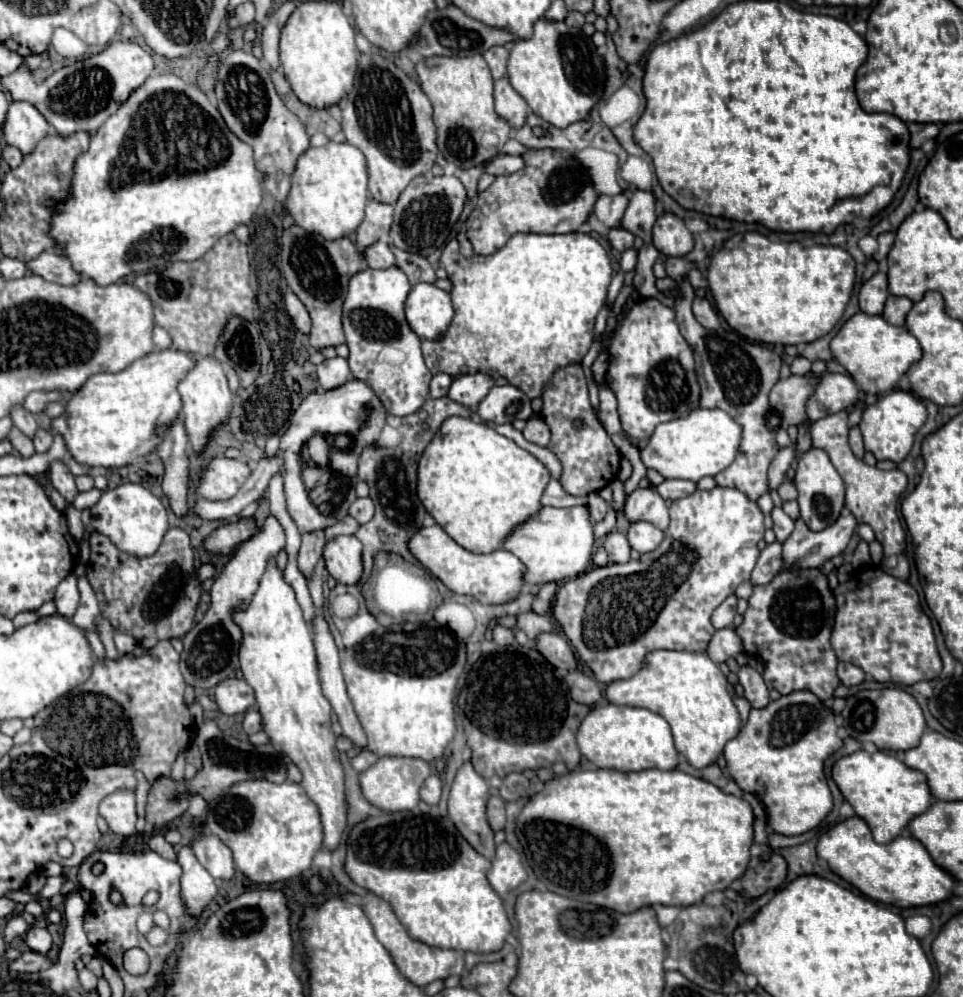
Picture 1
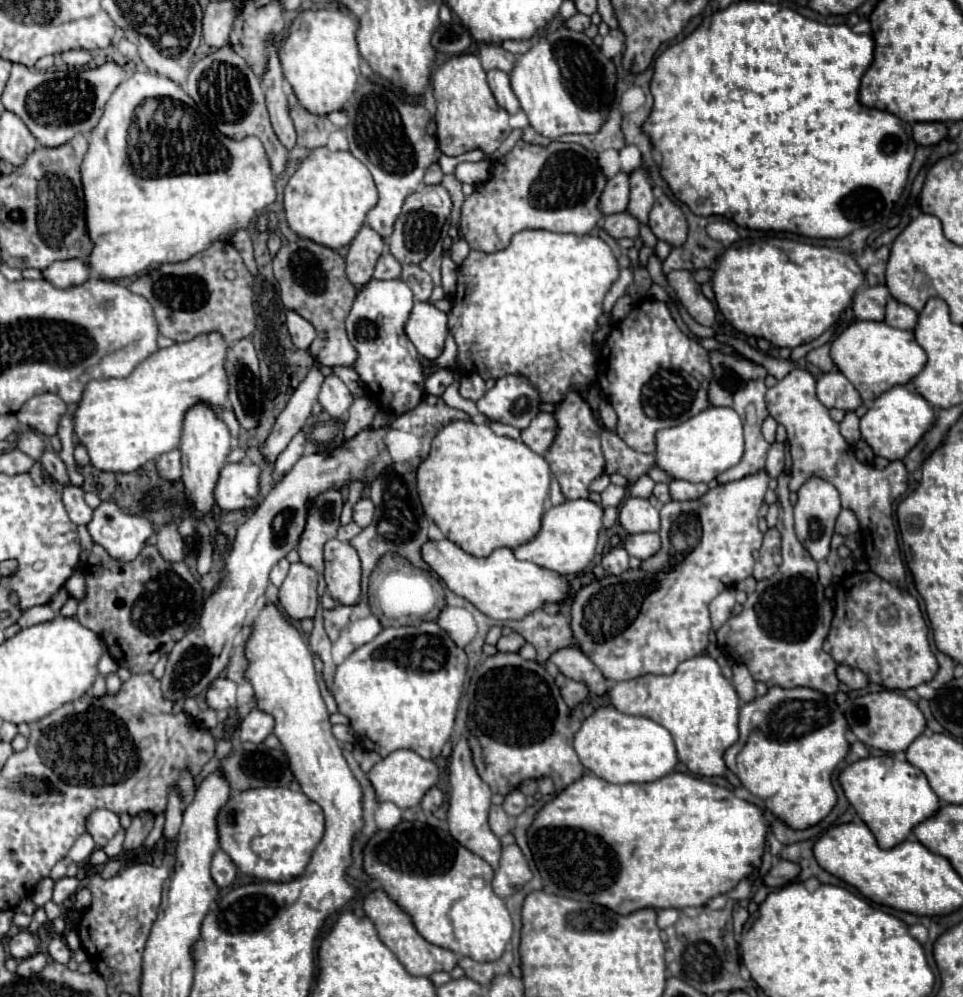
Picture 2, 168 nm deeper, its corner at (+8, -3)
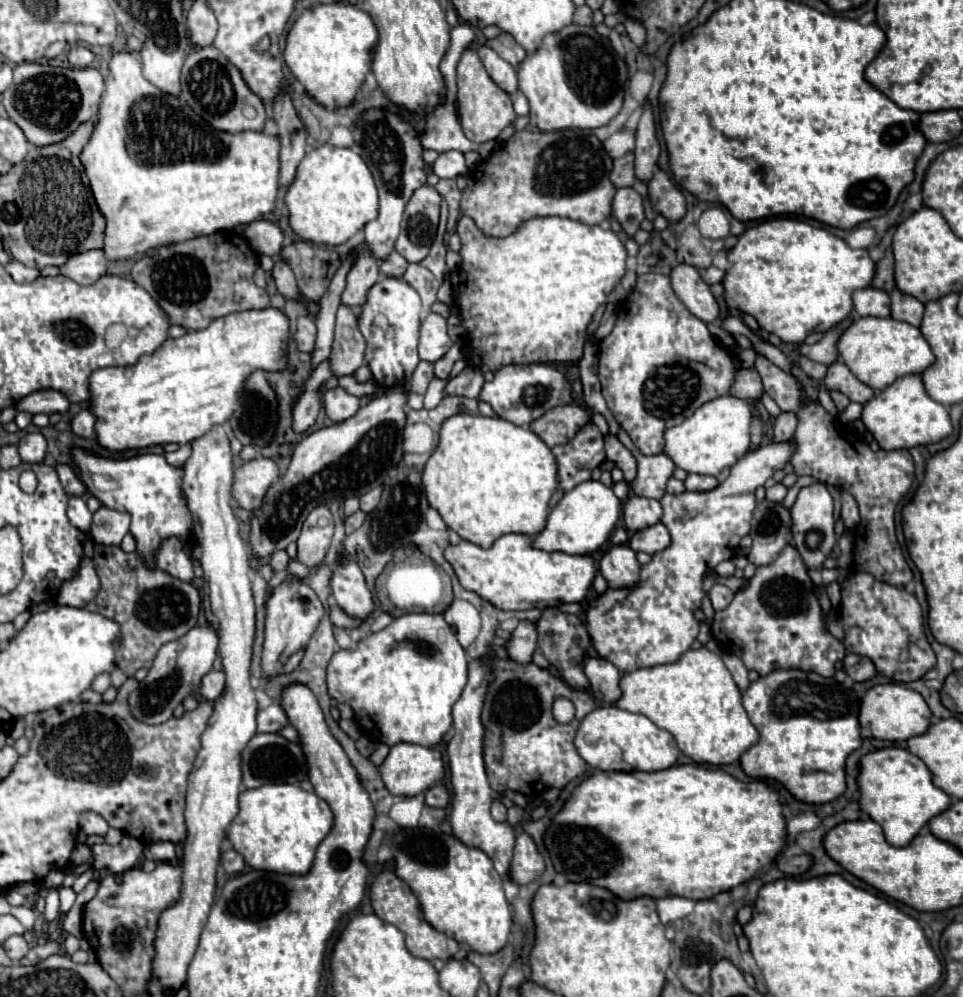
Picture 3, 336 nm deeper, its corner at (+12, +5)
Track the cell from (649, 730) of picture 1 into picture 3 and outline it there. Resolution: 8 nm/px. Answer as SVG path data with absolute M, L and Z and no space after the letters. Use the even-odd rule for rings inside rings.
M600 706L590 712L578 728L576 734L576 750L578 754L598 770L618 770L618 772L656 772L666 770L678 760L678 746L674 736L668 730L658 728L652 720L642 714L626 712L618 706Z

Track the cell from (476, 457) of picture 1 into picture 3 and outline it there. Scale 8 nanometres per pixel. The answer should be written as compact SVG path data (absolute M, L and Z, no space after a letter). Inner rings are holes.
M456 414L454 418L448 418L444 424L442 424L442 430L440 430L440 442L438 442L438 448L434 450L434 454L430 456L430 460L426 462L424 466L424 474L422 474L422 482L424 482L424 488L426 488L426 498L430 502L432 508L436 508L440 512L440 516L444 518L446 526L454 532L458 532L464 540L476 544L476 546L482 546L482 548L490 548L494 544L494 540L498 540L500 536L504 534L528 534L528 536L534 536L538 534L544 526L546 526L546 518L548 518L548 500L550 496L554 494L554 490L558 488L558 466L556 466L556 458L552 454L552 450L542 442L540 436L536 436L528 426L516 426L508 420L502 420L498 416L494 418L488 418L488 416L482 416L482 414Z

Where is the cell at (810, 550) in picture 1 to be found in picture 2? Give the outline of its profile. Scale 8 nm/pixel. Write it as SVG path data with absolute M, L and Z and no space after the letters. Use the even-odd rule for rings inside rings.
M842 510L836 520L836 534L850 536L850 534L856 534L858 530L860 530L860 526L858 526L858 520L854 518L854 514L850 510Z

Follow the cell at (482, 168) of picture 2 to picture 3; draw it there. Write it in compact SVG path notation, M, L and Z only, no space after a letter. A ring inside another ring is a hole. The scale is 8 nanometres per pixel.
M456 150L440 154L436 158L436 162L432 164L432 168L434 168L434 174L438 178L456 178L458 174L468 172L468 166L464 162L464 154L456 152Z

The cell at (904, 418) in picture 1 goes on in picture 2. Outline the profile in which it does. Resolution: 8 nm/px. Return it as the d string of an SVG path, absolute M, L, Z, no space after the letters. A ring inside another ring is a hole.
M894 386L892 390L878 396L868 412L860 418L860 434L876 456L886 460L902 460L910 448L916 446L922 434L934 424L934 418L934 408L920 394L916 394L910 386Z

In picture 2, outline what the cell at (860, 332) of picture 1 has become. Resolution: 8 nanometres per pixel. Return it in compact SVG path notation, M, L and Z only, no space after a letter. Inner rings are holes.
M856 320L854 324L850 324L832 342L830 356L838 366L838 370L846 374L846 378L862 394L864 402L880 396L882 392L898 384L908 384L922 370L926 362L926 354L918 346L910 330L898 330L898 328L886 326L884 322L864 322L864 320ZM886 370L888 370L888 376L886 376Z

